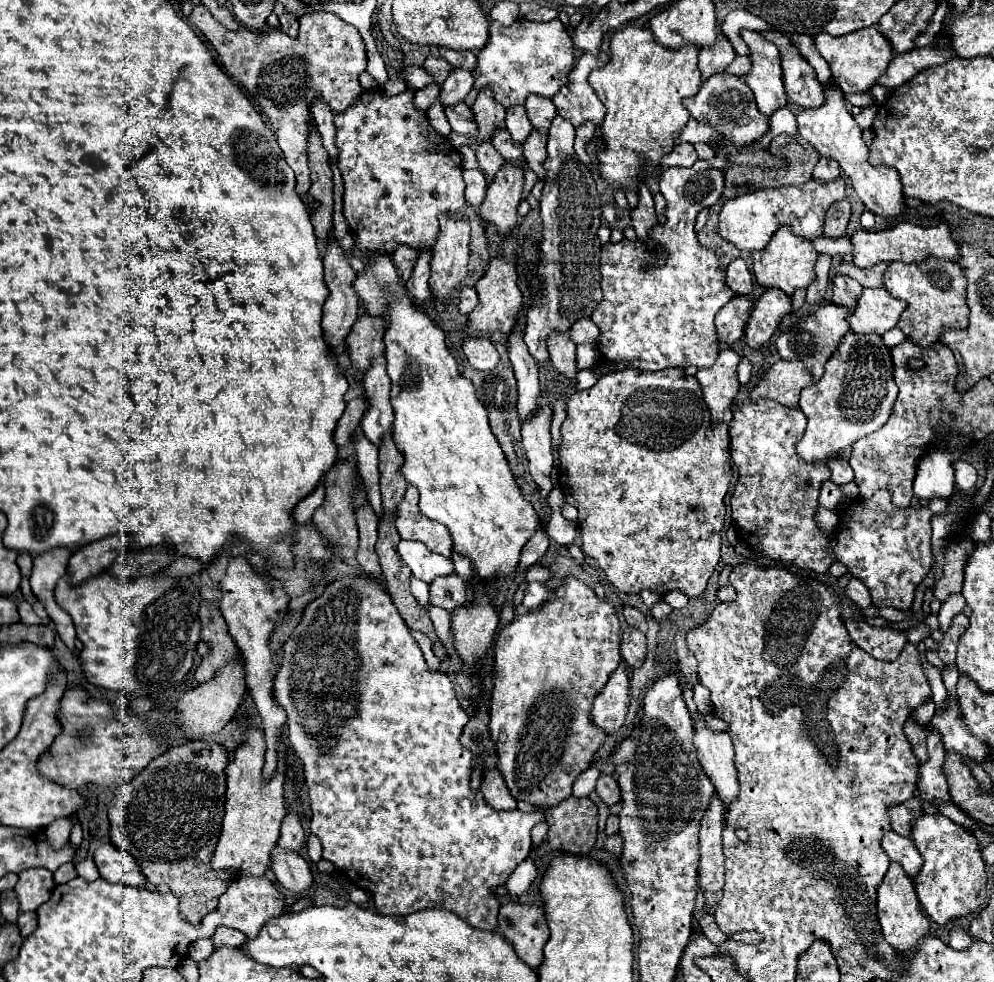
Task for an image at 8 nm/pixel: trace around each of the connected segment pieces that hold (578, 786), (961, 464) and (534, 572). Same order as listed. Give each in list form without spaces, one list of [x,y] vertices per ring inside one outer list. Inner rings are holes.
[[[594,767],[582,771],[582,773],[578,775],[578,779],[574,781],[574,785],[572,785],[574,797],[588,797],[590,791],[594,791],[594,785],[596,785],[598,775],[600,775],[600,771],[594,769]]]
[[[958,459],[954,463],[954,471],[956,471],[956,485],[958,485],[958,489],[968,491],[968,489],[972,489],[976,485],[978,473],[976,473],[976,469],[968,461]]]
[[[532,565],[528,571],[526,571],[526,581],[538,581],[538,583],[544,583],[550,579],[550,569],[546,569],[544,565]]]

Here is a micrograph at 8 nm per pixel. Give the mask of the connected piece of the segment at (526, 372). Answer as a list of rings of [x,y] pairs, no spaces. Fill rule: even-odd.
[[[516,323],[512,335],[508,335],[508,355],[514,367],[514,375],[518,381],[518,415],[520,419],[528,419],[528,413],[532,413],[536,407],[536,399],[540,395],[540,369],[536,367],[536,361],[528,353],[524,341],[520,323]]]

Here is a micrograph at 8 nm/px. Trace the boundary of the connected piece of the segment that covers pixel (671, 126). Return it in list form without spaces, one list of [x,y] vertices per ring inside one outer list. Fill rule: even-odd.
[[[626,25],[618,29],[610,39],[610,49],[612,49],[610,63],[592,71],[588,79],[592,89],[606,107],[604,121],[600,123],[602,143],[596,149],[598,155],[596,169],[606,183],[638,195],[640,185],[644,183],[642,181],[644,173],[652,173],[660,167],[660,159],[674,149],[680,131],[686,127],[690,119],[690,111],[682,105],[682,99],[696,95],[696,91],[702,85],[698,69],[698,51],[696,47],[682,47],[680,51],[658,47],[652,33],[646,27],[636,27],[636,25]]]

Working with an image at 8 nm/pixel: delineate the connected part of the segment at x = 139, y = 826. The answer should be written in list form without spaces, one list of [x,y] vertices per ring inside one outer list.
[[[208,739],[174,745],[136,779],[124,783],[108,811],[112,841],[140,863],[150,883],[166,883],[172,889],[180,899],[182,919],[194,927],[216,907],[218,897],[238,877],[232,869],[224,869],[224,877],[218,877],[210,865],[224,817],[226,765],[228,753],[216,749]]]

